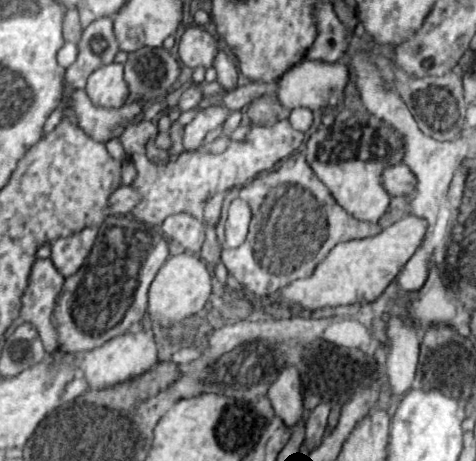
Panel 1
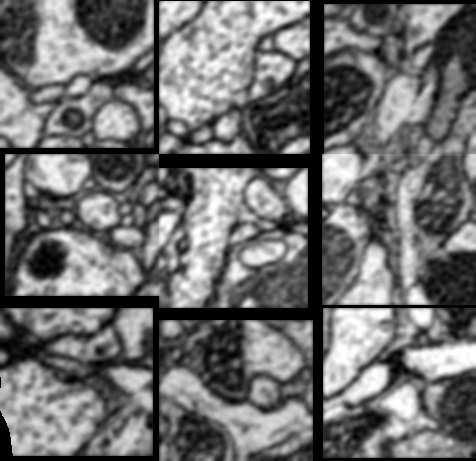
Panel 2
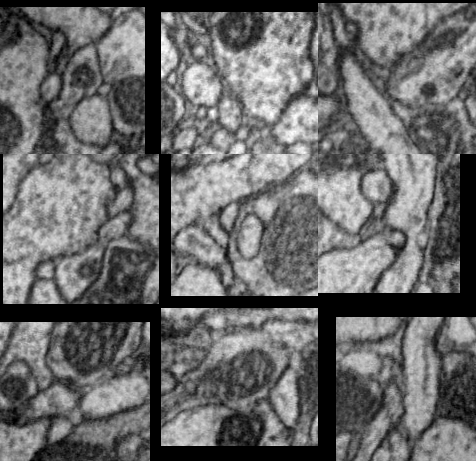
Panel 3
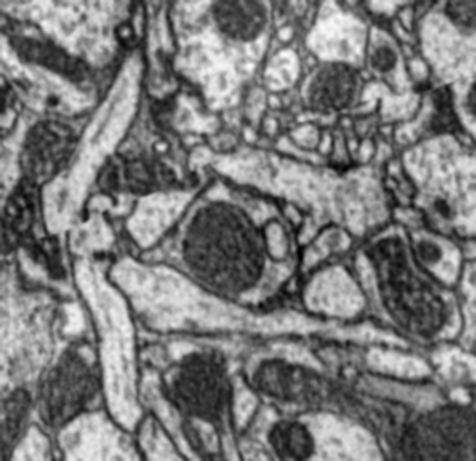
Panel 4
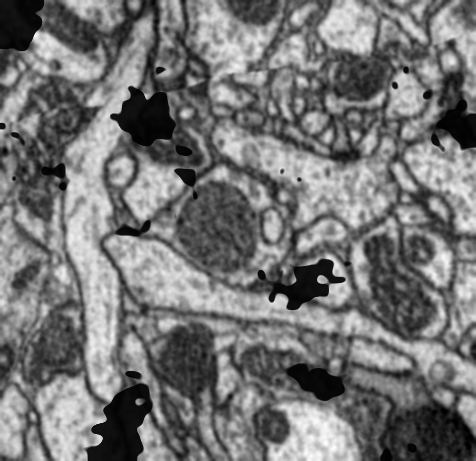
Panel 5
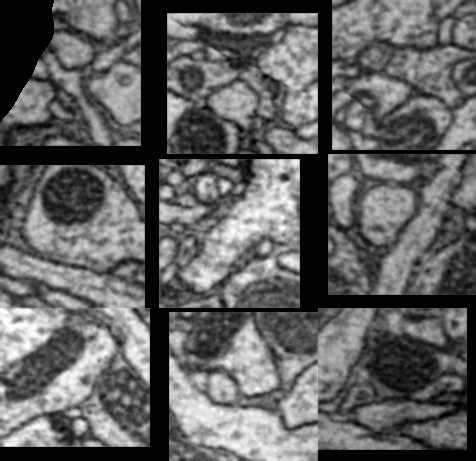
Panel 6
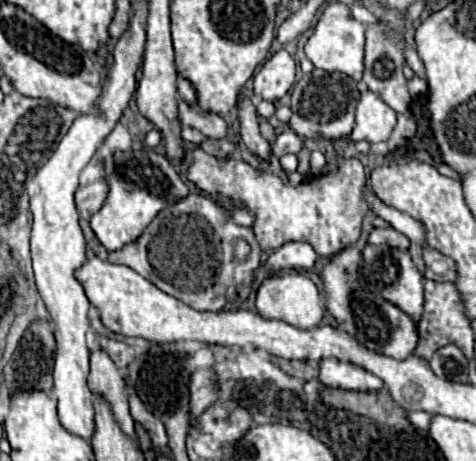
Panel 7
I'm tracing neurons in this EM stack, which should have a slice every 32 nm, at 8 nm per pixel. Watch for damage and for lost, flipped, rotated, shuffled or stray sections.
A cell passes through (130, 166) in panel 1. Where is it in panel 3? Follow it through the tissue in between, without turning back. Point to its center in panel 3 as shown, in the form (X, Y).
(123, 198)

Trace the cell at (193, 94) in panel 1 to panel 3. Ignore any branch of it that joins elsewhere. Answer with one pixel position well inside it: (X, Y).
(184, 139)

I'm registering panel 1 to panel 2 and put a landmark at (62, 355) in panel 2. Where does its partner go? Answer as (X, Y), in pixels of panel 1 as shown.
(331, 5)

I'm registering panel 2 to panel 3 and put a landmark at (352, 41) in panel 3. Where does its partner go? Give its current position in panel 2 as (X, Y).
(75, 375)

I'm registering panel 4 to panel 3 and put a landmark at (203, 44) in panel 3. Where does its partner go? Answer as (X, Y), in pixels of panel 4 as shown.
(277, 29)

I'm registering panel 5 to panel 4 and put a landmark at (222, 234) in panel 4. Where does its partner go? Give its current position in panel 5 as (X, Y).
(218, 213)

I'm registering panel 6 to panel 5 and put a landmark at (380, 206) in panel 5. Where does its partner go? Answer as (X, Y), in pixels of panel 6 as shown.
(337, 144)

